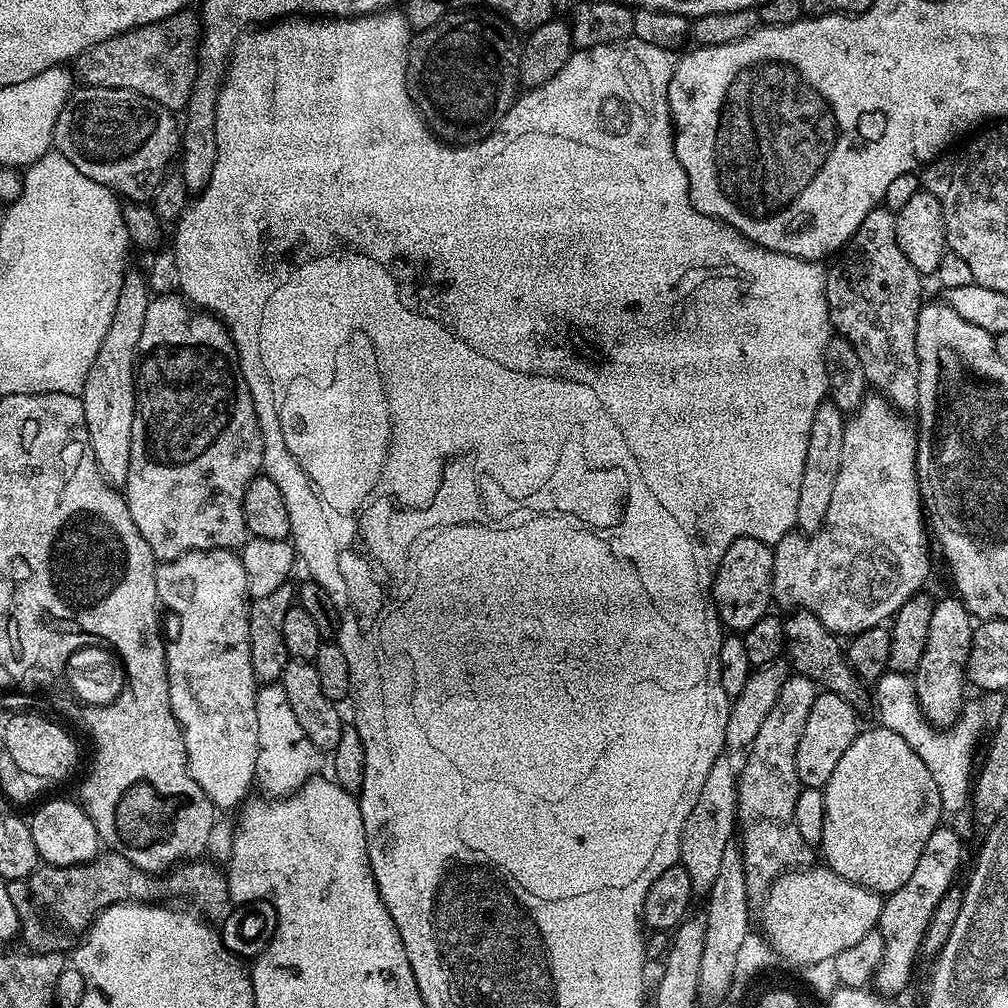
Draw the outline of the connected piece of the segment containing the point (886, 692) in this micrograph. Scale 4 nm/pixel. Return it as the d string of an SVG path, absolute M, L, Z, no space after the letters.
M887 671L879 680L875 681L876 688L876 708L880 711L879 723L883 727L894 730L894 734L898 734L898 738L906 738L906 746L910 746L910 750L914 750L914 754L918 754L918 758L922 758L922 762L926 762L926 770L930 770L934 783L938 786L938 798L942 798L942 809L945 813L960 812L969 807L972 789L974 787L974 764L972 768L972 755L976 752L976 743L980 740L980 735L984 732L984 727L988 724L988 712L980 704L965 703L960 710L960 715L947 725L945 732L939 732L939 727L930 723L928 716L925 715L920 704L916 700L916 685L911 675L903 672Z

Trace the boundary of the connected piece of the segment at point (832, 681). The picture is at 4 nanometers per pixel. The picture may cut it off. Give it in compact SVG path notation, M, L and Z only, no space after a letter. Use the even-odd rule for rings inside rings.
M803 610L789 611L783 621L786 660L791 671L796 674L803 673L825 692L833 692L853 702L859 701L862 684L856 671L848 665L848 657L842 644L839 644L841 641L837 633L822 626L822 622L814 618L814 614Z

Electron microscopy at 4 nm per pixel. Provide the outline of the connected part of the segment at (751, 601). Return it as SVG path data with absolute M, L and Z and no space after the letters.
M739 536L722 554L722 562L716 571L712 583L712 602L720 615L720 623L725 629L736 634L743 634L758 618L769 615L768 604L772 599L772 567L774 558L772 548L762 543L758 538Z

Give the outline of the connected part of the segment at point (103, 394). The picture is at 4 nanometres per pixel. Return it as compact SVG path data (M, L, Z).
M125 271L121 292L118 294L118 306L110 322L110 330L106 330L106 338L102 338L102 346L98 346L94 366L90 366L90 374L86 374L82 393L86 426L90 434L94 458L104 479L113 486L123 486L130 470L132 427L136 417L138 363L136 351L138 338L142 338L142 322L146 322L146 306L149 299L149 281L145 273Z

